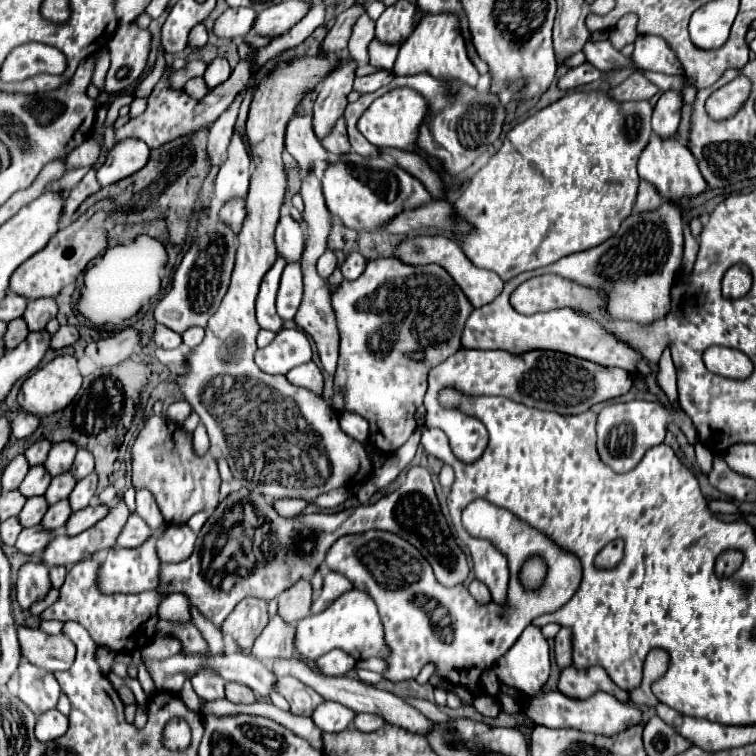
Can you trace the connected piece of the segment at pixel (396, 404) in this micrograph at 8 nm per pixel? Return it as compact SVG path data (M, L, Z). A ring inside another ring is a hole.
M396 257L370 261L356 281L344 279L332 291L332 307L340 329L340 357L334 375L334 393L340 393L344 399L342 411L362 415L370 423L370 443L384 453L394 453L416 431L414 415L422 405L428 387L428 371L460 349L462 329L474 307L444 267L406 265ZM410 349L418 349L424 359L412 359Z

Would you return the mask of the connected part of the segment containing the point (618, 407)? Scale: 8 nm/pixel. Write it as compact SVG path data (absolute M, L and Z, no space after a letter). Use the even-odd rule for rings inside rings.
M634 399L634 401L628 401L628 403L614 403L614 405L604 407L598 413L598 425L596 425L598 455L600 455L602 463L606 463L616 473L632 471L650 447L660 445L664 441L666 427L670 423L682 426L682 429L689 429L689 440L693 441L693 445L698 442L694 423L690 421L690 417L678 405L662 405L662 403L656 403L656 401Z

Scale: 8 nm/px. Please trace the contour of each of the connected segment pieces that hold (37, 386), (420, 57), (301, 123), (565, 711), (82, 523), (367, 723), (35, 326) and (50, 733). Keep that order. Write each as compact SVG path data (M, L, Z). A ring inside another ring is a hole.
M62 355L52 359L48 365L34 371L18 391L18 403L34 415L50 415L78 393L82 375L76 367L76 359Z
M426 13L422 21L418 23L414 35L410 35L410 39L400 47L398 59L394 63L394 75L418 75L418 73L428 73L434 79L448 83L448 85L458 81L462 85L476 87L480 73L468 59L466 45L460 35L460 23L454 15Z
M296 115L286 127L286 151L296 159L300 171L308 175L316 161L328 163L328 151L314 133L310 115Z
M548 691L540 697L528 699L524 713L534 719L534 723L538 725L546 725L546 727L574 727L580 731L590 731L590 733L602 733L602 735L614 735L622 729L626 729L628 725L640 723L642 721L642 711L640 707L628 705L618 701L616 697L604 693L604 691L596 691L594 695L590 695L588 699L570 699L568 695L562 695L560 691Z
M96 503L96 505L88 505L76 513L72 513L70 523L66 523L66 533L68 535L78 535L90 527L94 527L98 521L102 521L108 515L110 507Z
M358 713L354 719L354 727L362 731L376 731L378 727L384 725L384 719L380 715L370 715L370 713Z
M42 297L42 299L30 299L22 317L26 319L30 331L40 331L52 317L56 317L56 313L58 305L54 297Z
M50 709L42 713L36 721L36 737L40 741L52 741L66 733L68 729L68 717L62 715L58 709Z

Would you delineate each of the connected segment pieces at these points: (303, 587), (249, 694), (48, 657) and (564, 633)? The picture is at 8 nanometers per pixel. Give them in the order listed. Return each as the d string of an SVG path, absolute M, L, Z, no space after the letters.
M300 579L278 597L278 613L282 615L282 619L288 619L288 623L304 619L310 613L310 605L312 585L306 579Z
M226 683L226 699L230 703L254 703L254 691L240 683Z
M20 629L18 639L22 655L36 667L54 673L54 671L66 671L74 663L76 647L66 637L46 635L40 629Z
M562 627L556 635L556 663L560 669L572 665L572 631Z

